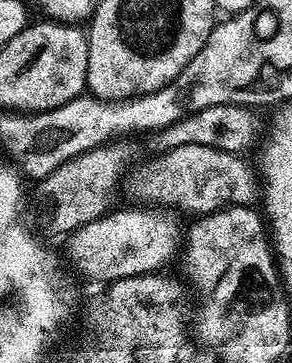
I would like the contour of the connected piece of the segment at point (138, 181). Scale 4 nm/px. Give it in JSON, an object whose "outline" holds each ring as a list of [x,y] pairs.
{"outline":[[[183,144],[183,148],[157,154],[150,162],[143,163],[129,178],[129,194],[141,201],[138,203],[153,208],[174,206],[177,210],[193,214],[189,216],[214,214],[226,206],[249,206],[252,198],[258,197],[259,182],[254,171],[253,174],[249,171],[245,160],[244,157],[215,148]]]}

